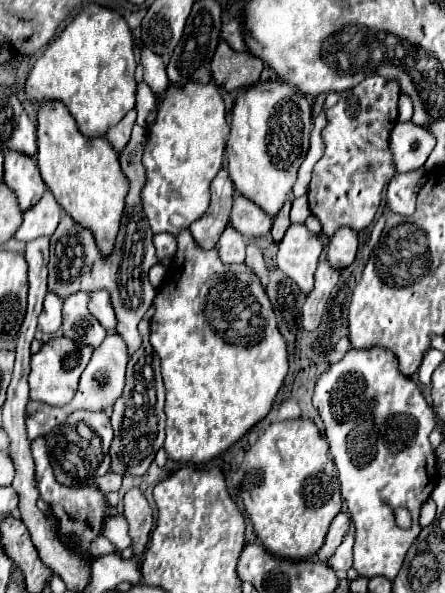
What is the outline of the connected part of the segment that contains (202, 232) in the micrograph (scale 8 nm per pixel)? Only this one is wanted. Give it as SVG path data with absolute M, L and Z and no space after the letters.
M223 167L211 183L211 203L207 213L189 227L199 247L213 249L217 245L221 231L229 225L231 195L233 195L233 183L227 175L227 169Z

